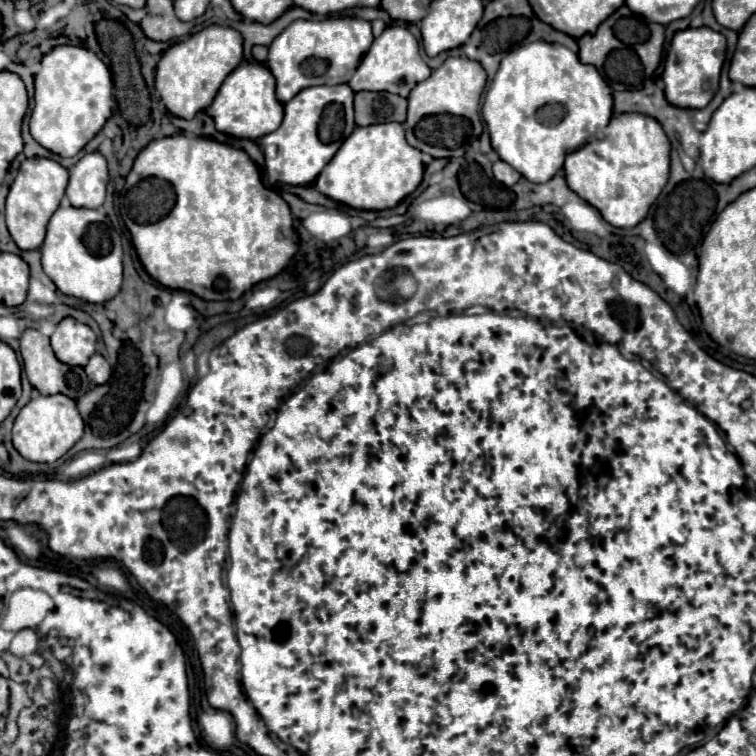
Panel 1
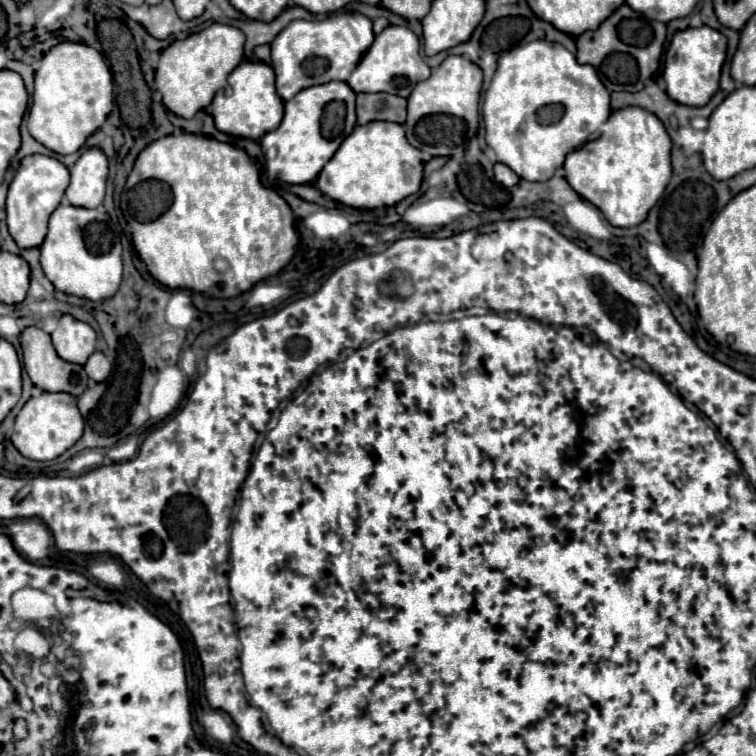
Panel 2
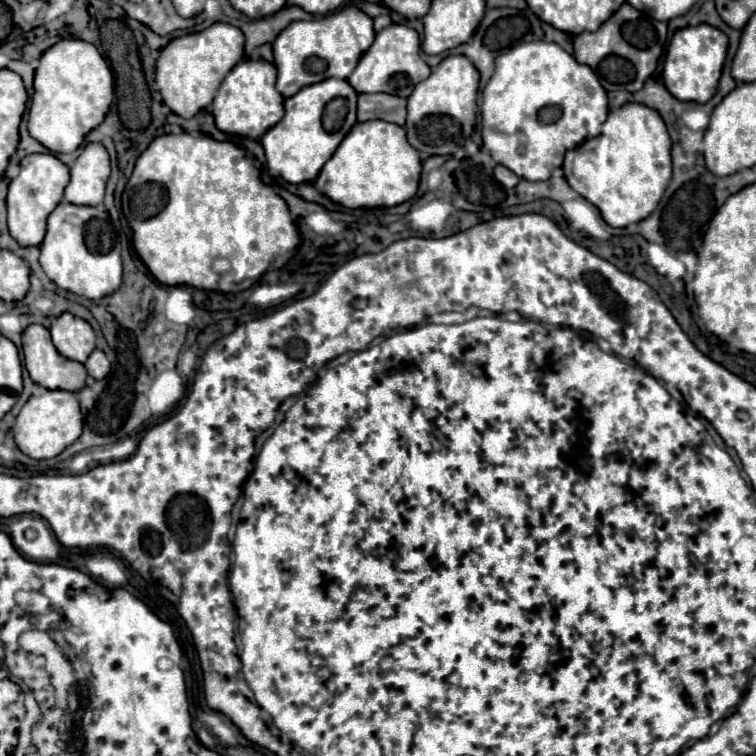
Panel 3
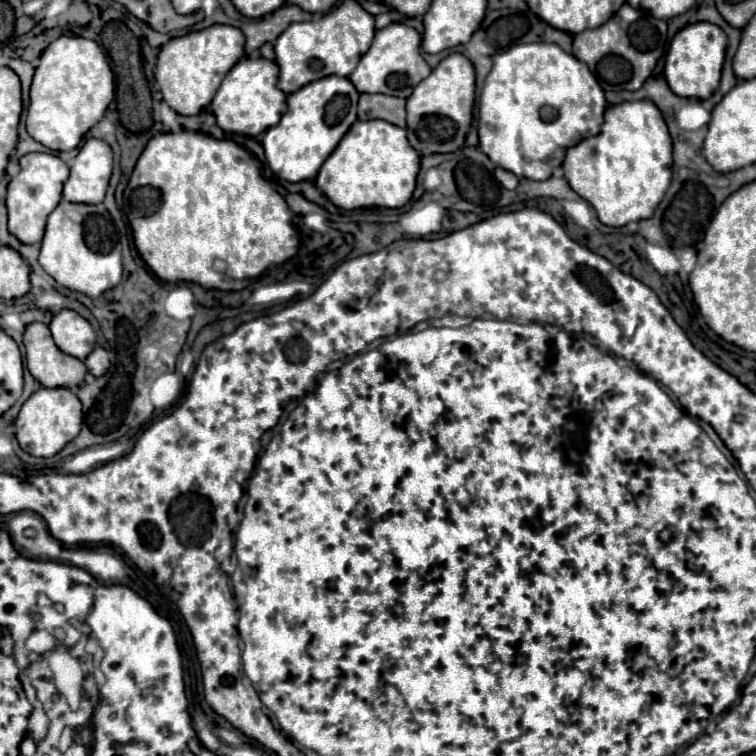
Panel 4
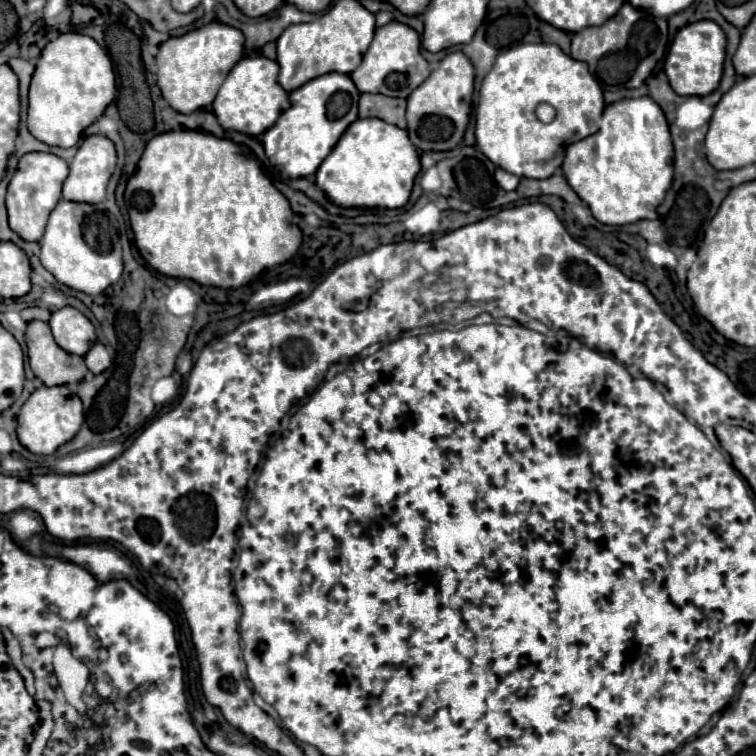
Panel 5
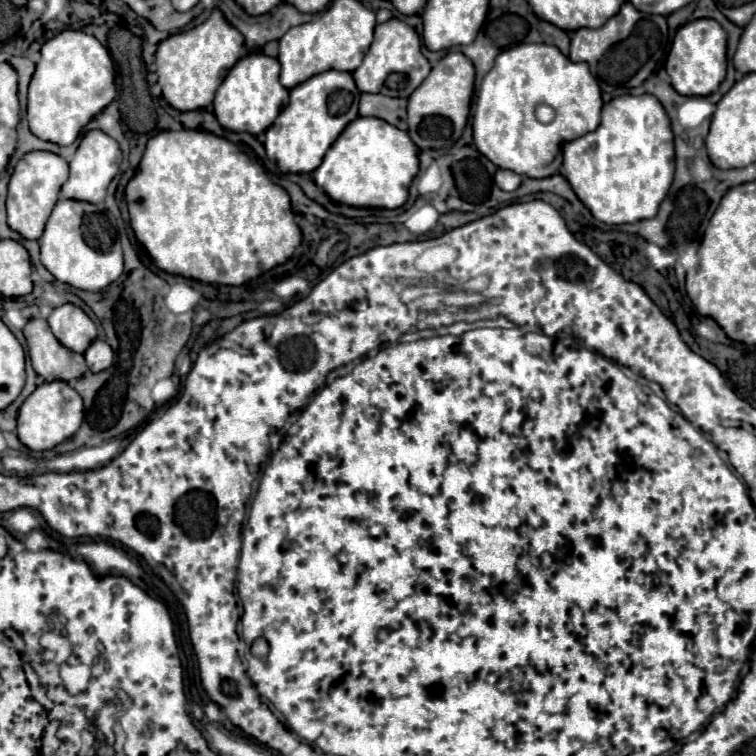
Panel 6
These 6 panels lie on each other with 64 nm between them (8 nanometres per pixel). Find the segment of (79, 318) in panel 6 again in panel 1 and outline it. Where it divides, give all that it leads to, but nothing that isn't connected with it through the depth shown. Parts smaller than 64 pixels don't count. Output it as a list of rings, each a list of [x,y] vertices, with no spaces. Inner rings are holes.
[[[64,318],[50,340],[56,358],[70,366],[86,366],[96,352],[94,330],[74,318]]]

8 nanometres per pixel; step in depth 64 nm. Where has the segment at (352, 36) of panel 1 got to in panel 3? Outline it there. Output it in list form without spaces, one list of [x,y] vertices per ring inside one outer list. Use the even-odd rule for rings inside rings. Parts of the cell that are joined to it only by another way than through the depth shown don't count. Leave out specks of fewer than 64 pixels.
[[[346,6],[338,12],[326,14],[320,20],[292,22],[280,32],[274,46],[274,64],[278,68],[278,92],[288,98],[300,88],[322,82],[326,78],[348,78],[356,68],[360,56],[374,42],[372,18],[356,6]]]

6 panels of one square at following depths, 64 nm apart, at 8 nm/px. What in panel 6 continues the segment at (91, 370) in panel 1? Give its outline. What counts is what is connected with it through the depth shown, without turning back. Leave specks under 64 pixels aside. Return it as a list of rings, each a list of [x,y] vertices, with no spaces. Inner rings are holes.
[[[94,340],[88,346],[88,350],[84,352],[84,356],[86,356],[86,364],[92,372],[102,372],[102,370],[110,368],[112,360],[114,360],[114,352],[112,352],[110,344],[104,340]]]

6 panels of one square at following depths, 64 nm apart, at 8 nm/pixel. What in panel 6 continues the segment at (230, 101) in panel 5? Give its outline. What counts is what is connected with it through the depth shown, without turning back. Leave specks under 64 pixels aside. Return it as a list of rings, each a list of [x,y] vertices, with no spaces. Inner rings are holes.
[[[262,52],[240,58],[220,84],[214,98],[214,114],[218,122],[232,132],[248,132],[258,136],[272,126],[274,118],[288,104],[288,90],[278,80],[280,62]]]

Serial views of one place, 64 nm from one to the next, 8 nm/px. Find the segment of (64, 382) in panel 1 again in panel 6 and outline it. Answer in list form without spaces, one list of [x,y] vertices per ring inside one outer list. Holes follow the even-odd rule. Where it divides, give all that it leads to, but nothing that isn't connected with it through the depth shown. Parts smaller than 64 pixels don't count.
[[[32,318],[26,322],[22,332],[26,336],[32,368],[46,382],[52,380],[68,382],[80,378],[88,370],[84,356],[64,348],[52,334],[46,320]]]

